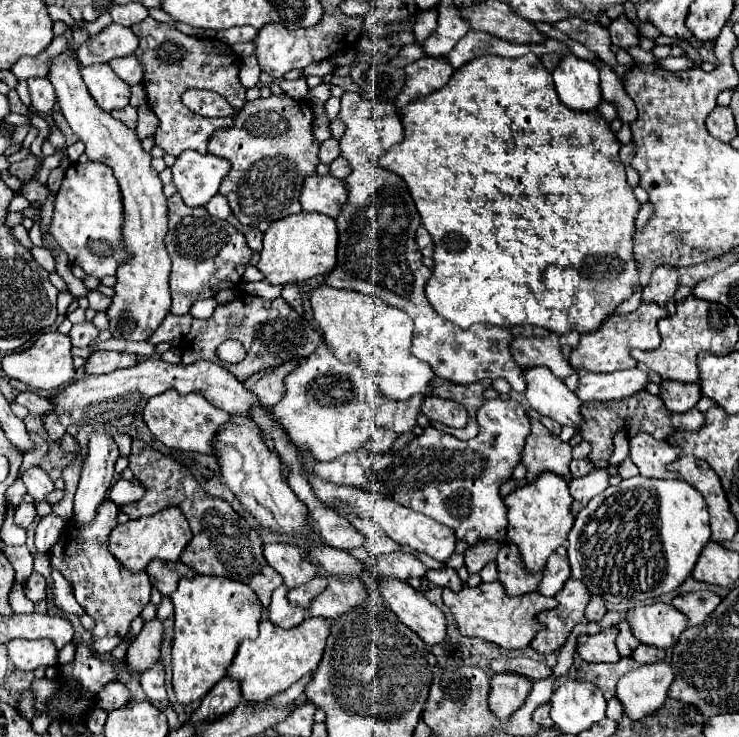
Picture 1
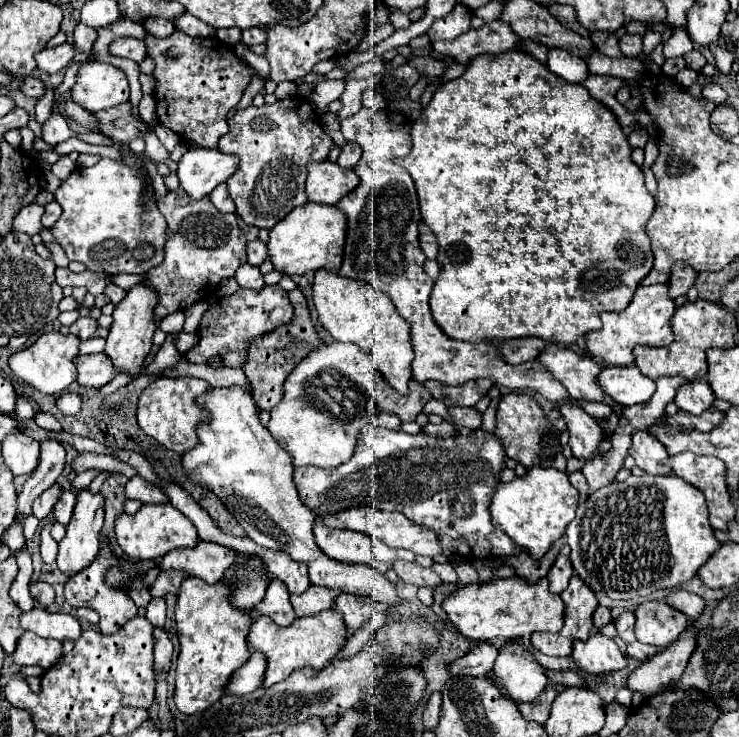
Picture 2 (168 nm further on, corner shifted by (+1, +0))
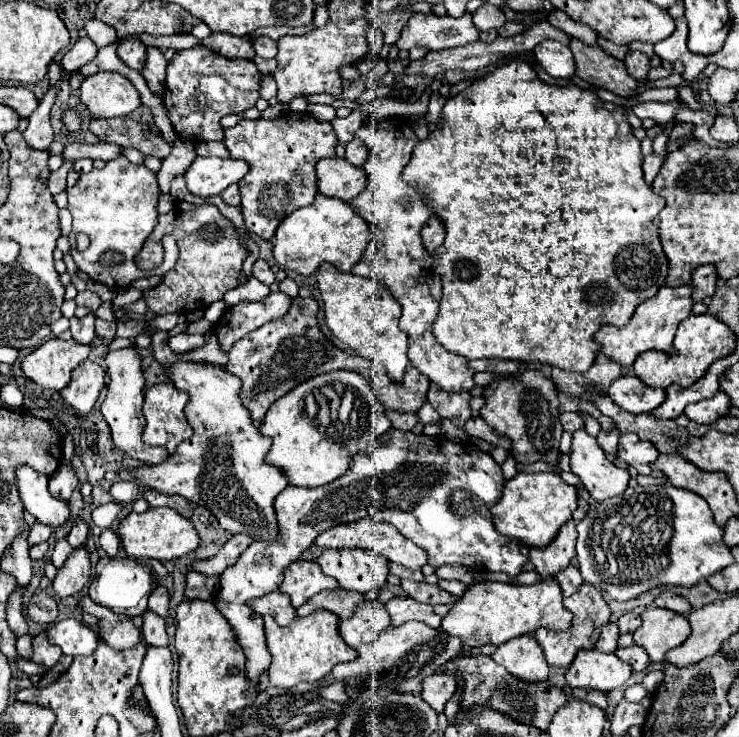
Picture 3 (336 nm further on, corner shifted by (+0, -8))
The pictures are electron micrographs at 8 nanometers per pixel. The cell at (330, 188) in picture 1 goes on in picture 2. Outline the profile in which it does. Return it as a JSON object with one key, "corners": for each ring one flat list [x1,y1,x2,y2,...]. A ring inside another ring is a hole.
{"corners":[[312,162,308,166,306,194,310,202,338,204,342,196,358,186,358,176,352,168,342,168,336,162]]}

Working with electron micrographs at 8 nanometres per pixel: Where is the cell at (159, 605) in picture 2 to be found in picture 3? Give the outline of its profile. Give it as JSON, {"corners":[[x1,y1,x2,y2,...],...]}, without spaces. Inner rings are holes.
{"corners":[[157,586,153,590,153,594,149,596,149,610,153,614,161,616,161,618,167,616,167,612,169,612,169,594,167,594,167,590,163,586]]}

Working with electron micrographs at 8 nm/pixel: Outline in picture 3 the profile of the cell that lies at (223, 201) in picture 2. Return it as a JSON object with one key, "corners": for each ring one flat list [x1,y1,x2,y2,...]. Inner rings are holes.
{"corners":[[231,184,229,188,225,188,225,190,221,192,221,198,223,198,223,202,229,204,229,206,239,206,241,196,239,196,239,190,237,190,237,184]]}

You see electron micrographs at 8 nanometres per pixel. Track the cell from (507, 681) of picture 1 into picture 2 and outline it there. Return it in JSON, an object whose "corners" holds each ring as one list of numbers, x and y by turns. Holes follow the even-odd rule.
{"corners":[[518,638,504,642,494,662,496,682,512,702,532,702,548,684,544,668]]}

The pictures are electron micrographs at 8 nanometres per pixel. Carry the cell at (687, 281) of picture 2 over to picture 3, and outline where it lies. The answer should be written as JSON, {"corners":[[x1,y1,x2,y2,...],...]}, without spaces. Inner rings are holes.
{"corners":[[699,266,693,270,691,274,691,284,693,284,693,296,691,300,701,302,707,296,713,296,715,290,715,270,713,266]]}

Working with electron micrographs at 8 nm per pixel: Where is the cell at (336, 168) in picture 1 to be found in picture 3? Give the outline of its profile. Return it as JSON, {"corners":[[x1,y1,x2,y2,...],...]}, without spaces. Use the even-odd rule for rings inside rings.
{"corners":[[351,140,347,144,347,152,345,152,345,160,351,162,353,166,363,166,367,160,367,146,361,140]]}

